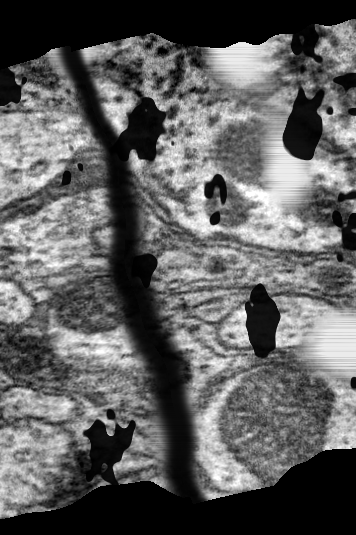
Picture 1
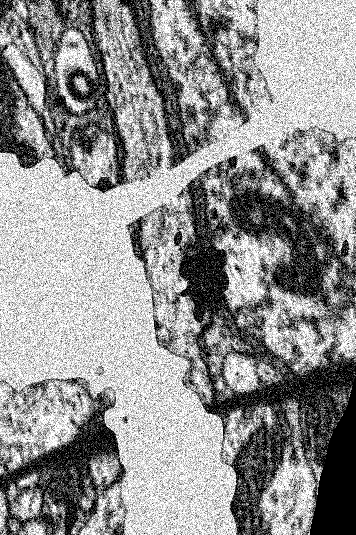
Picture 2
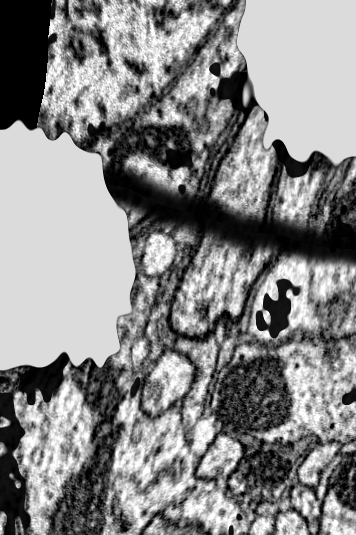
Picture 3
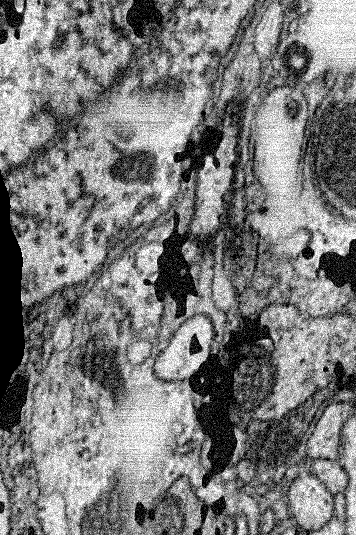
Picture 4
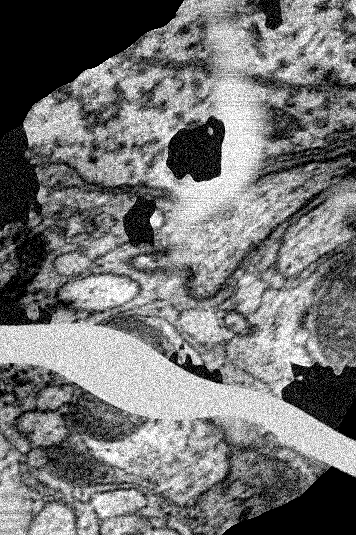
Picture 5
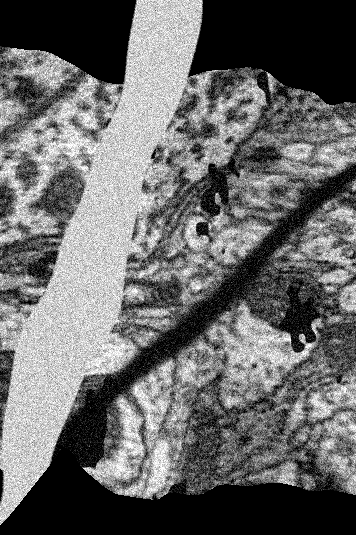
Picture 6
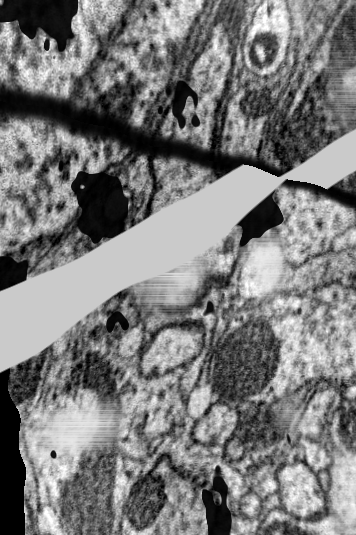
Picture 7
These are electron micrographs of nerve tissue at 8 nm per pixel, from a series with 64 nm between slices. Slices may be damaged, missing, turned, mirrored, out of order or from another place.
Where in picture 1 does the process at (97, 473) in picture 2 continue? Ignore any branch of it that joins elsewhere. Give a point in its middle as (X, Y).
(7, 303)

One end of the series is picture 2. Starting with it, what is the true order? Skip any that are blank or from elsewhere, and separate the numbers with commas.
2, 3, 7, 5, 4, 6, 1

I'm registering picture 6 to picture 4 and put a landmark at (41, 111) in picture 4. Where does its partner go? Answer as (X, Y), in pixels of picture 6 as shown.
(30, 87)

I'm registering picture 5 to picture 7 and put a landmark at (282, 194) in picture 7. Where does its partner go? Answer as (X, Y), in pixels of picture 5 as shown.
(268, 308)

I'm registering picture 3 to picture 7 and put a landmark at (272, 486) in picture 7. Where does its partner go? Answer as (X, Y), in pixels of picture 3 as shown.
(268, 527)

